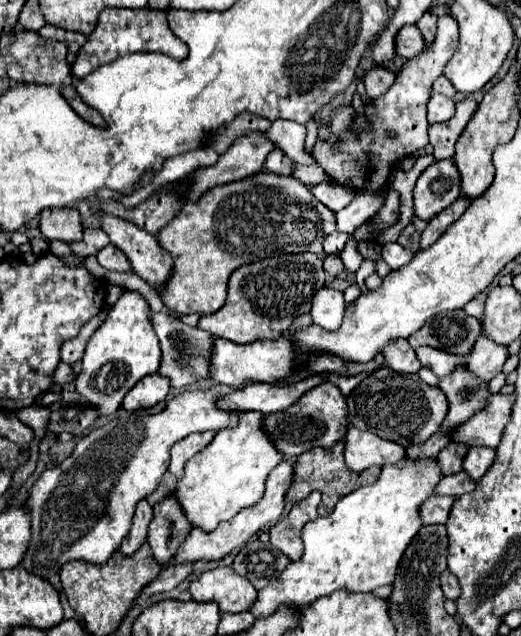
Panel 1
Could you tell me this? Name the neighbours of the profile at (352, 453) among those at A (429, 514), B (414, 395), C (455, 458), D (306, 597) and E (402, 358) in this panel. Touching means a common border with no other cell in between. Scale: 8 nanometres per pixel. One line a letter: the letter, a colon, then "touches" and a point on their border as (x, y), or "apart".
A: apart
B: touches (376, 435)
C: apart
D: touches (393, 463)
E: apart

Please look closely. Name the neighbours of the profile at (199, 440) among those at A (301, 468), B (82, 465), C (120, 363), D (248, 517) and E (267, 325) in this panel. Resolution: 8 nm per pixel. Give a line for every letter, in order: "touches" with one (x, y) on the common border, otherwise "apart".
A: apart
B: touches (184, 438)
C: apart
D: apart
E: apart

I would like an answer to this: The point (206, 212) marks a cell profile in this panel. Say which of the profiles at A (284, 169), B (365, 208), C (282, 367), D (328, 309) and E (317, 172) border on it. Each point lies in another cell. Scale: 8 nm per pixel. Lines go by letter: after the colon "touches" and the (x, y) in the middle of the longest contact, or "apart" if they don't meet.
A: touches (278, 174)
B: touches (336, 222)
C: apart
D: apart
E: touches (301, 181)

